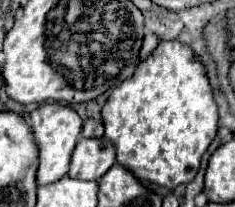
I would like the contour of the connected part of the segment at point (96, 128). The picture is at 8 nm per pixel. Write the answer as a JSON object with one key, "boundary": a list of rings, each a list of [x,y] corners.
{"boundary":[[[86,119],[82,125],[82,135],[84,137],[102,137],[104,127],[102,121],[94,121],[94,119]]]}

